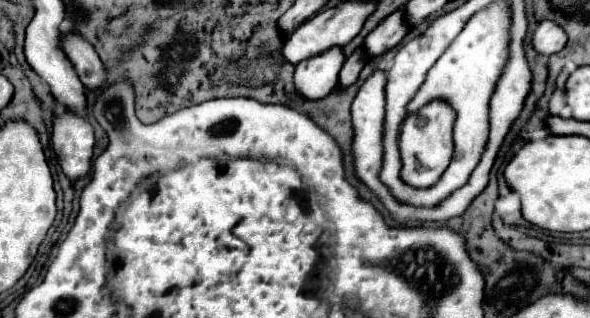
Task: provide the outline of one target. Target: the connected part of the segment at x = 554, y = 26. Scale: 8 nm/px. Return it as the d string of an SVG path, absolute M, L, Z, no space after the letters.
M540 21L540 25L534 31L532 43L534 49L540 51L542 55L552 55L566 47L568 35L556 21Z

